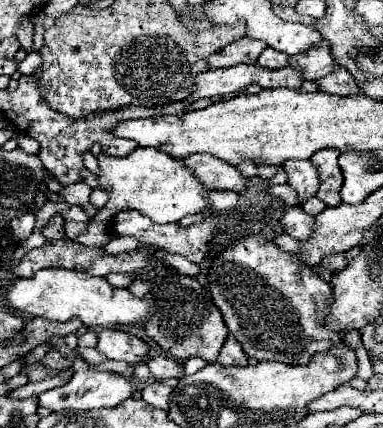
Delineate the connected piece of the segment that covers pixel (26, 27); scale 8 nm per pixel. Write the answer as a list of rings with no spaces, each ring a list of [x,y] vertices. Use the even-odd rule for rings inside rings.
[[[31,17],[22,21],[17,28],[16,36],[21,47],[27,52],[32,51],[32,39],[34,34],[34,25],[31,22]]]

